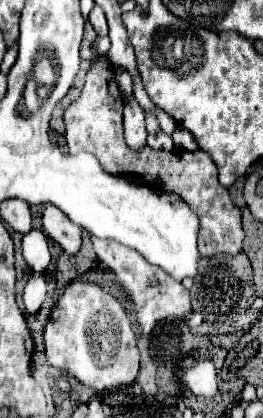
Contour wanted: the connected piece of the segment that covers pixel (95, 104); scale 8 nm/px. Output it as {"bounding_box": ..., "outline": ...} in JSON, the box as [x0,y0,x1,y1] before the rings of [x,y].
{"bounding_box":[65,55,243,257],"outline":[[[105,55],[97,63],[91,65],[91,69],[87,73],[87,79],[85,79],[85,85],[81,89],[81,95],[65,111],[65,139],[67,147],[69,147],[69,153],[73,153],[73,155],[79,153],[79,151],[93,153],[103,163],[103,169],[111,171],[113,175],[125,175],[125,177],[147,177],[147,175],[151,175],[149,181],[153,181],[157,189],[177,193],[179,197],[183,197],[183,201],[199,217],[199,253],[201,253],[201,257],[213,257],[217,253],[235,255],[235,253],[241,251],[241,243],[243,243],[241,211],[239,211],[239,207],[233,205],[233,201],[229,197],[229,191],[219,185],[217,167],[215,167],[215,163],[213,163],[213,159],[207,151],[203,151],[203,149],[197,149],[197,151],[183,151],[183,149],[162,151],[149,146],[143,147],[141,151],[133,151],[131,147],[127,147],[127,143],[123,141],[123,97],[121,97],[121,91],[117,87],[117,81],[115,81],[115,71],[107,63]]]}

